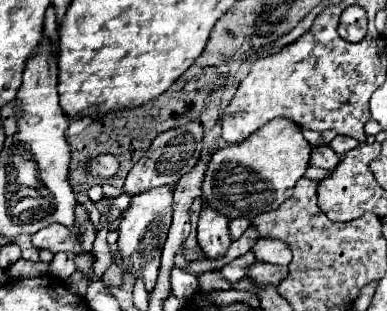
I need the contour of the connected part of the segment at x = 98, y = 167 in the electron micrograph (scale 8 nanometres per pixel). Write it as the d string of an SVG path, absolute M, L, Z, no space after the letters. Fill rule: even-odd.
M103 154L103 156L95 158L95 174L99 174L99 176L109 178L109 176L113 176L117 172L117 168L119 168L117 158L111 156L111 154Z

